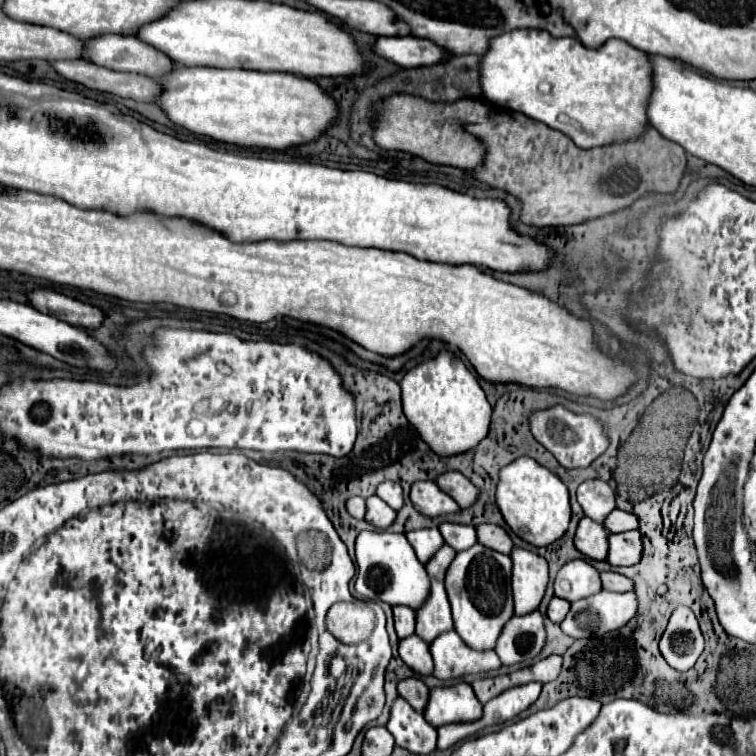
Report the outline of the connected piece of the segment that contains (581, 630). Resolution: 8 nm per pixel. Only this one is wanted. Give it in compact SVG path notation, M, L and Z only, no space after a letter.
M601 590L589 598L573 602L569 614L561 622L561 630L571 638L601 636L627 624L635 612L637 600L633 592L617 594Z

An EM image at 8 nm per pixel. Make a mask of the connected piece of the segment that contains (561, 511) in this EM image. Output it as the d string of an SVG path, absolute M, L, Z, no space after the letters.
M521 456L501 468L495 498L509 528L533 546L547 546L567 532L571 520L567 486L559 476L529 456Z

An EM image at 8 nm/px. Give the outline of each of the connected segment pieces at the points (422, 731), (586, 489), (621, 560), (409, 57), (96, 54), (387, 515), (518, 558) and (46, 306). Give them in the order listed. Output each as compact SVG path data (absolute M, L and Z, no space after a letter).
M397 696L391 704L391 716L387 722L387 730L393 734L395 744L413 752L413 754L429 754L437 746L437 730L429 722L425 722L423 714L413 710L409 702Z
M585 480L577 488L577 502L581 504L585 516L603 524L605 516L615 508L615 494L603 480Z
M637 530L611 534L607 562L613 566L633 566L641 560L641 536Z
M379 36L371 44L373 52L401 68L417 68L417 66L431 66L445 58L443 48L437 44L415 38L415 36Z
M103 34L83 40L83 58L119 72L137 72L161 78L171 70L171 60L153 46L125 34Z
M375 494L367 498L367 514L365 520L371 522L377 528L389 528L395 520L395 510L389 508L385 502L381 502L381 498L377 498Z
M513 546L511 558L513 558L511 588L513 588L515 614L527 614L539 606L545 594L549 580L547 560L519 546Z
M37 288L29 292L29 302L39 312L45 312L49 316L55 316L63 322L69 322L73 326L85 326L85 328L97 328L103 322L103 312L91 304L73 300L69 296L57 294L47 288Z

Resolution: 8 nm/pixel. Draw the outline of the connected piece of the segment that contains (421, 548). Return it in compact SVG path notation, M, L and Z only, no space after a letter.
M419 528L419 530L411 530L405 534L407 540L411 542L419 562L427 562L437 550L439 546L443 544L443 538L441 538L441 532L439 528Z

